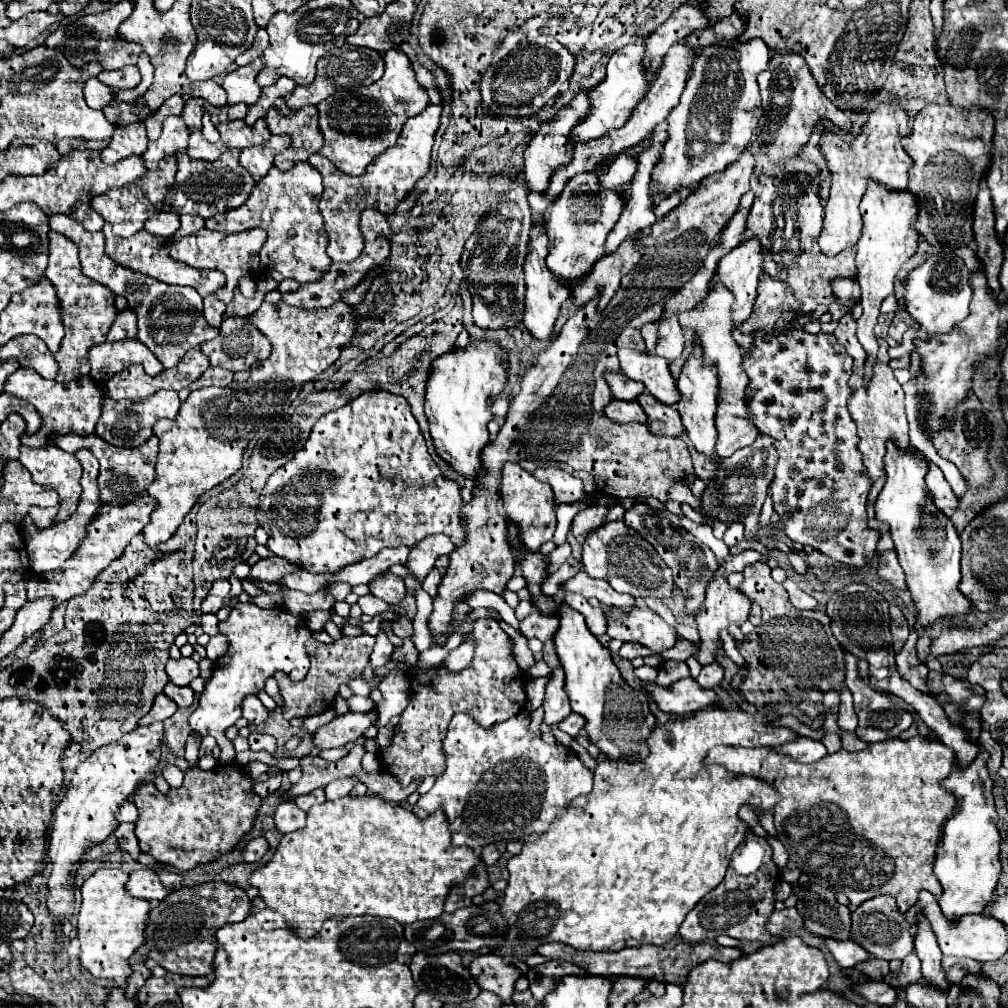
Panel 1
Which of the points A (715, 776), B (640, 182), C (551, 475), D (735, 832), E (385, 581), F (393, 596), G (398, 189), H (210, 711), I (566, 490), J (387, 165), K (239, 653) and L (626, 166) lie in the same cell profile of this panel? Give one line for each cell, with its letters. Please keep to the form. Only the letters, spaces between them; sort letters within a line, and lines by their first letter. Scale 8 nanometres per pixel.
A D
B
C I
E F
G J
H K
L

